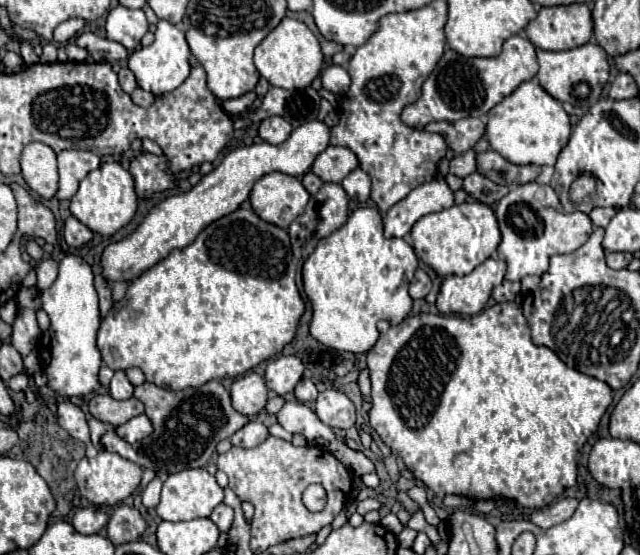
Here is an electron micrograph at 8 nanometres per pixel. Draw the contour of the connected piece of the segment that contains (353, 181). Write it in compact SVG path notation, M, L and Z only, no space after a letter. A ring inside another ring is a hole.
M360 167L350 171L350 175L346 175L346 179L342 181L342 187L346 189L350 199L366 201L370 197L370 177Z

